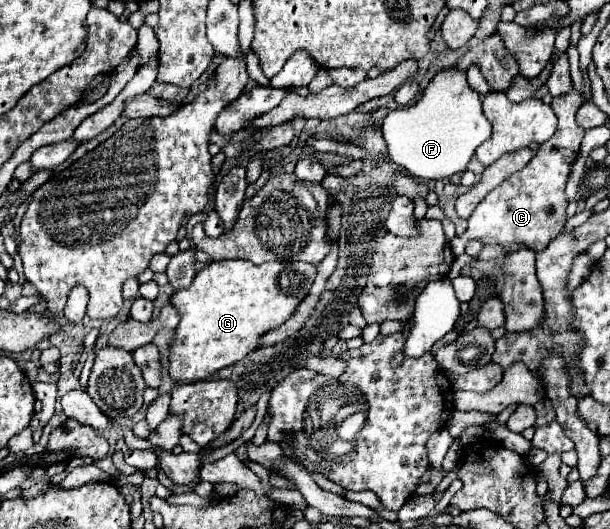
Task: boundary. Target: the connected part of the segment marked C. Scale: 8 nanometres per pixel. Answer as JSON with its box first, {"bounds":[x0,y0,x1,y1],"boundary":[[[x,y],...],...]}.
{"bounds":[450,91,584,256],"boundary":[[[578,91],[568,93],[566,97],[552,99],[552,109],[558,117],[556,133],[540,145],[540,149],[524,169],[516,171],[504,183],[492,189],[486,195],[486,199],[474,209],[474,213],[468,219],[468,231],[450,241],[454,256],[465,252],[466,241],[470,239],[480,239],[484,245],[500,247],[522,243],[534,251],[542,251],[550,243],[550,239],[554,239],[562,231],[564,223],[568,221],[566,207],[570,203],[564,189],[570,169],[578,157],[580,141],[584,137],[584,129],[576,123],[576,111],[582,103],[584,101]]]}

